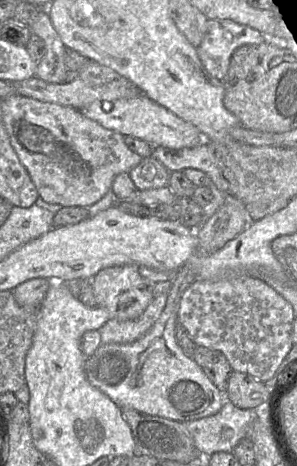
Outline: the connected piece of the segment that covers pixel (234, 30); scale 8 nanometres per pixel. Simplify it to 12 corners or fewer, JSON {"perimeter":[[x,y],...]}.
{"perimeter":[[211,19],[199,58],[223,81],[233,53],[270,40],[228,19]]}

